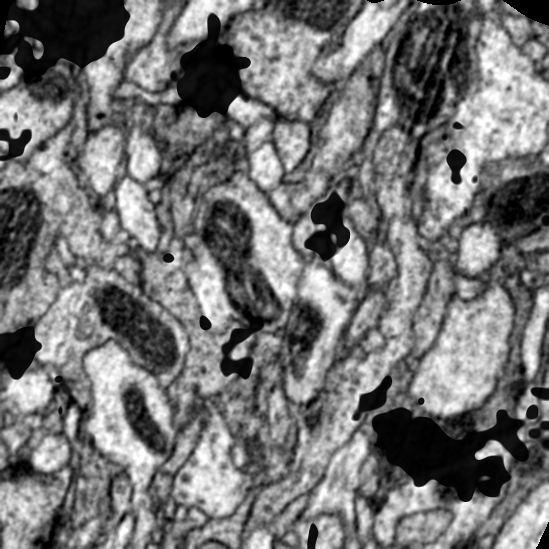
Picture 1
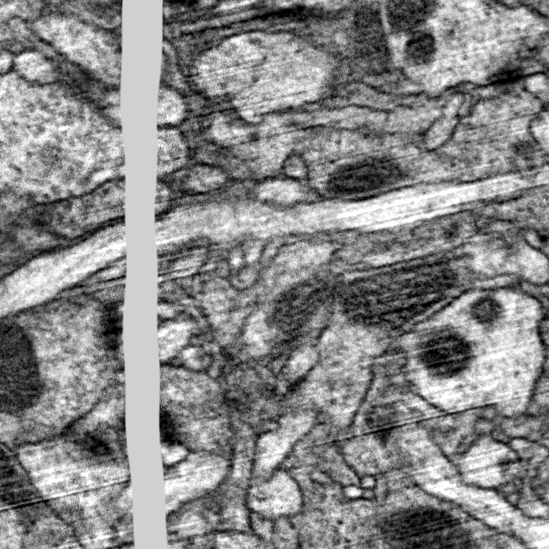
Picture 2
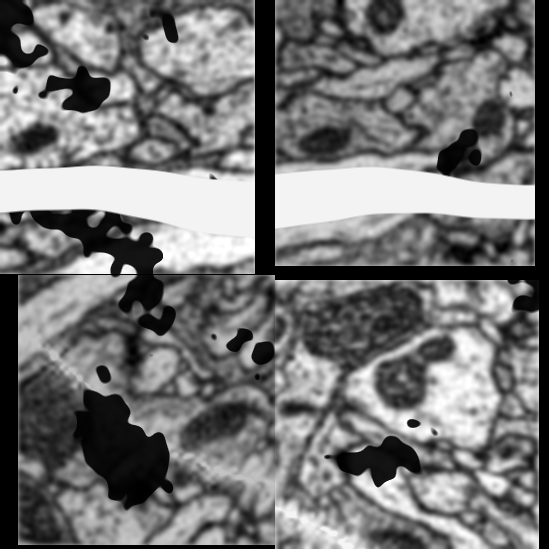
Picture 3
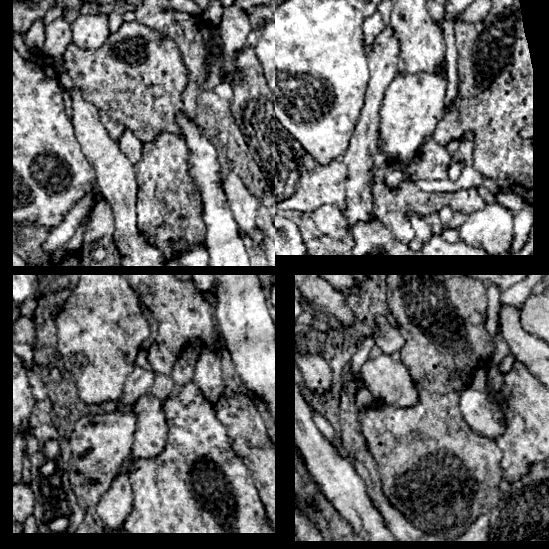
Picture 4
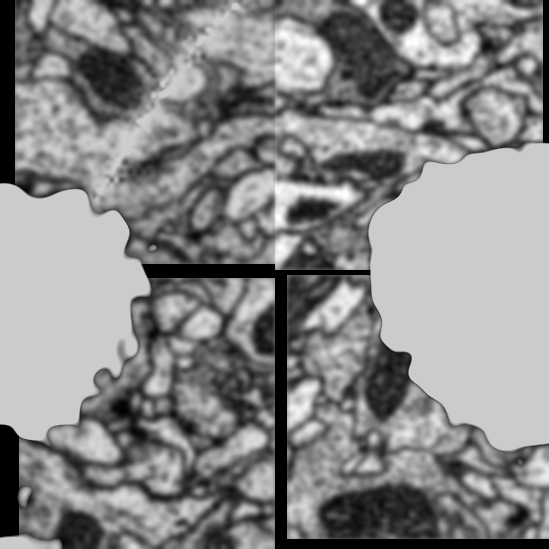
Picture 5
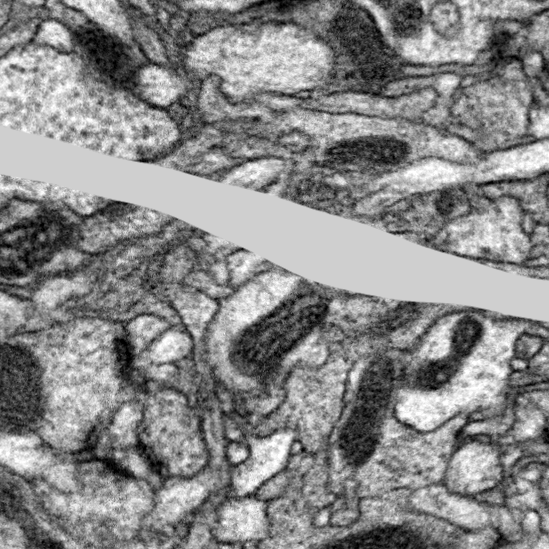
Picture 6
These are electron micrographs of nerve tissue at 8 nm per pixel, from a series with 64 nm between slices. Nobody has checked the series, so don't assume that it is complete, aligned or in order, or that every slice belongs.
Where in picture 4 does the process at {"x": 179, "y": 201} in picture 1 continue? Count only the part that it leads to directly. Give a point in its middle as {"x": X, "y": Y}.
{"x": 329, "y": 218}

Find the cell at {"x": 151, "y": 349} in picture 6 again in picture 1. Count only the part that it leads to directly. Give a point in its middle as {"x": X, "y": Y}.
{"x": 263, "y": 169}

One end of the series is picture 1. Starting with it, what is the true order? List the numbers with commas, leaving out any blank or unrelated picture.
1, 5, 6, 2, 3, 4

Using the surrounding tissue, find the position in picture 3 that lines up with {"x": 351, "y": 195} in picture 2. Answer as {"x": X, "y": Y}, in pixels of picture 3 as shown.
{"x": 319, "y": 156}

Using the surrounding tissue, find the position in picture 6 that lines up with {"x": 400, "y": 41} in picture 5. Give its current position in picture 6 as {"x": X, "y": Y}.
{"x": 404, "y": 40}

